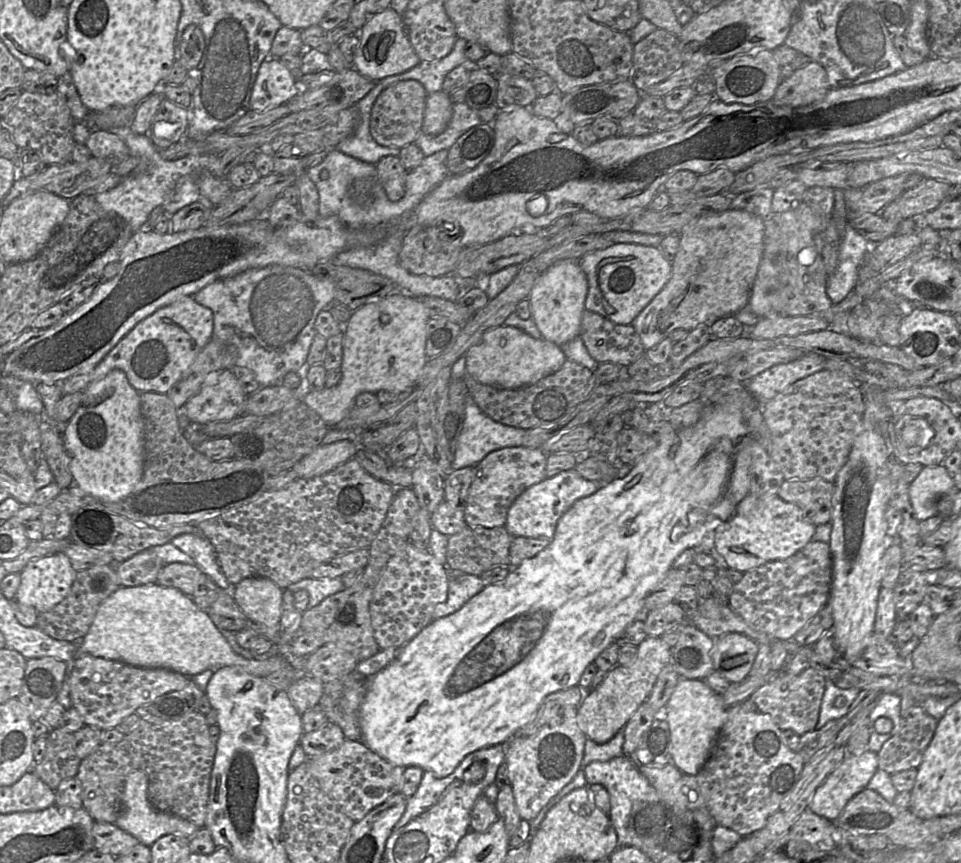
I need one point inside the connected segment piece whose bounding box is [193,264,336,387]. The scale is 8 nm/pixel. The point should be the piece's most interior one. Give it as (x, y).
(268, 314)

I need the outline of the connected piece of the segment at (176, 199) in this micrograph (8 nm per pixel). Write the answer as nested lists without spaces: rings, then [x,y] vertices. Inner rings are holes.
[[[113,127],[107,131],[117,135],[126,143],[131,156],[139,158],[139,164],[130,174],[123,177],[116,187],[97,194],[95,198],[104,210],[113,211],[124,218],[134,232],[145,229],[151,212],[158,206],[162,206],[170,216],[198,201],[208,207],[213,206],[201,195],[197,179],[203,169],[209,170],[215,177],[224,178],[220,155],[187,155],[177,160],[165,160],[148,135],[136,134],[130,127]]]

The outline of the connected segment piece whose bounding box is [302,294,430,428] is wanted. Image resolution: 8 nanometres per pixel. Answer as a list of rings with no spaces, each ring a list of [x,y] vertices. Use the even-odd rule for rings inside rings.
[[[389,294],[378,301],[373,301],[365,304],[358,308],[356,311],[352,312],[350,319],[343,325],[343,358],[340,367],[342,373],[342,378],[339,383],[331,388],[324,387],[319,390],[310,390],[303,398],[303,402],[313,409],[320,417],[324,420],[328,427],[335,427],[340,421],[342,421],[355,406],[355,398],[358,394],[362,392],[372,392],[377,393],[378,391],[385,390],[400,394],[408,389],[412,388],[416,383],[419,375],[427,361],[427,356],[425,352],[426,339],[427,339],[427,323],[430,318],[428,311],[418,298],[413,296],[404,296],[401,294]]]

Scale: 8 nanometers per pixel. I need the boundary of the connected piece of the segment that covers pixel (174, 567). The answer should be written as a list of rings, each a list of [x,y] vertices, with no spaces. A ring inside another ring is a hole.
[[[172,563],[166,564],[159,571],[157,582],[164,587],[175,588],[186,596],[193,596],[198,586],[207,580],[204,574],[195,564]]]

